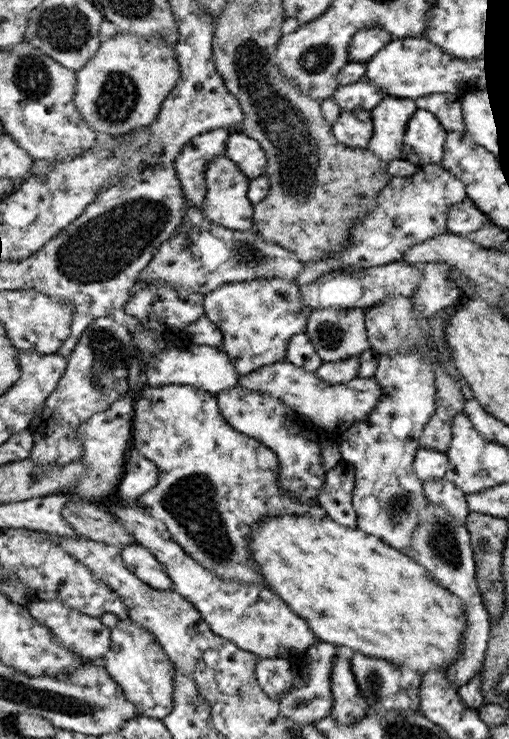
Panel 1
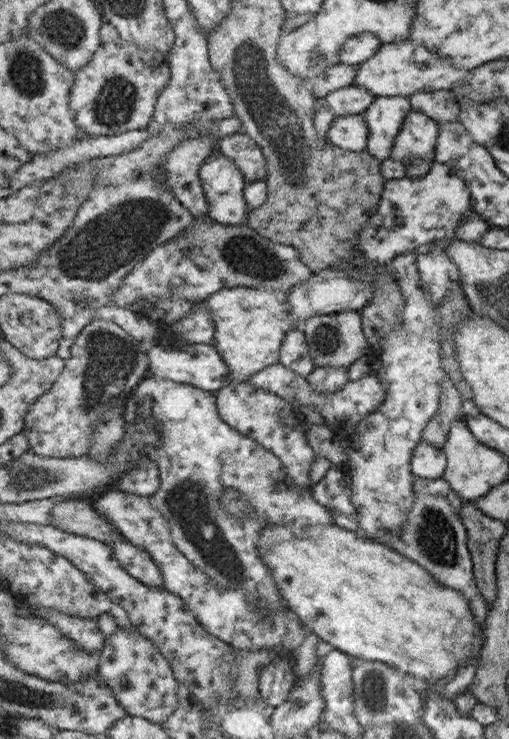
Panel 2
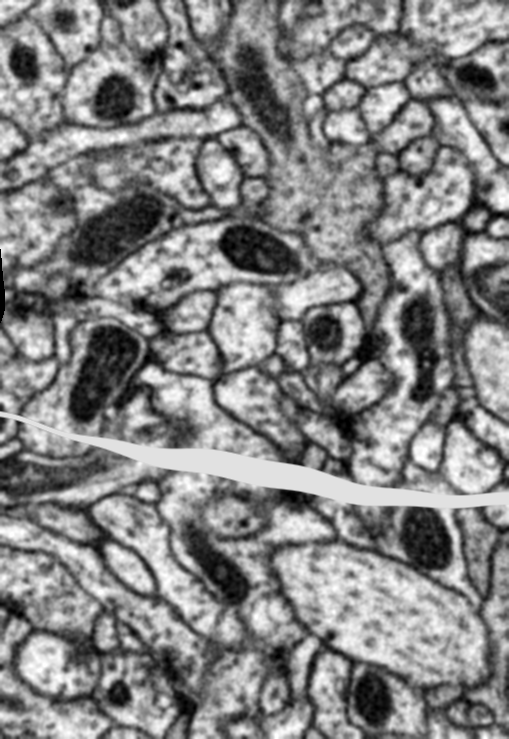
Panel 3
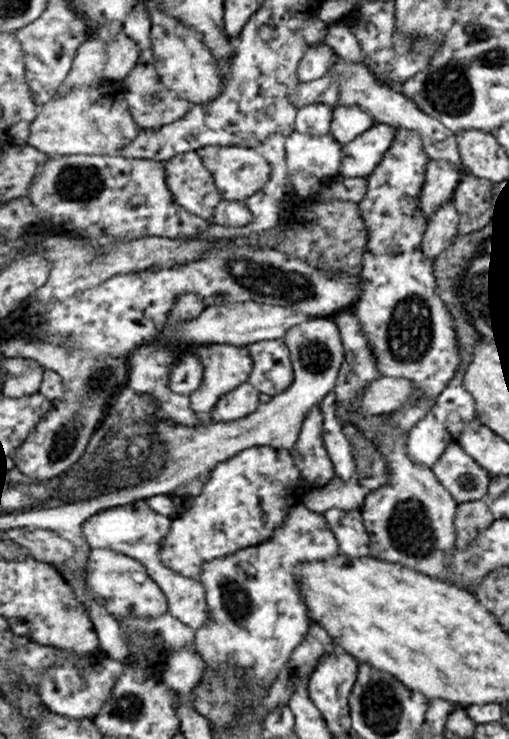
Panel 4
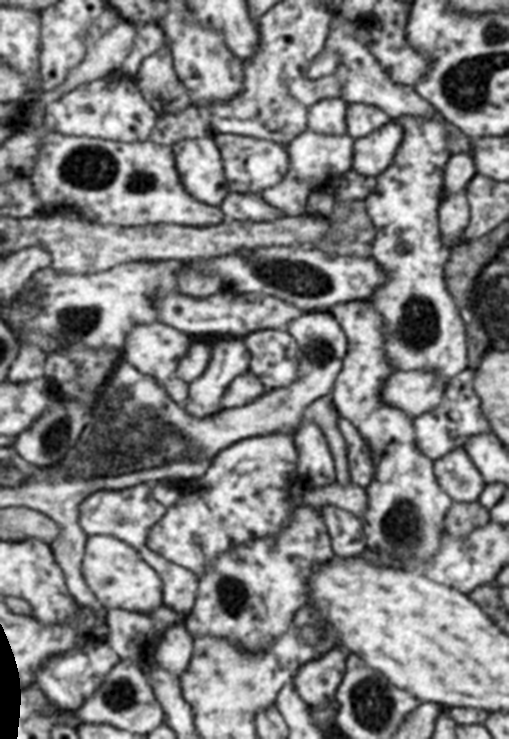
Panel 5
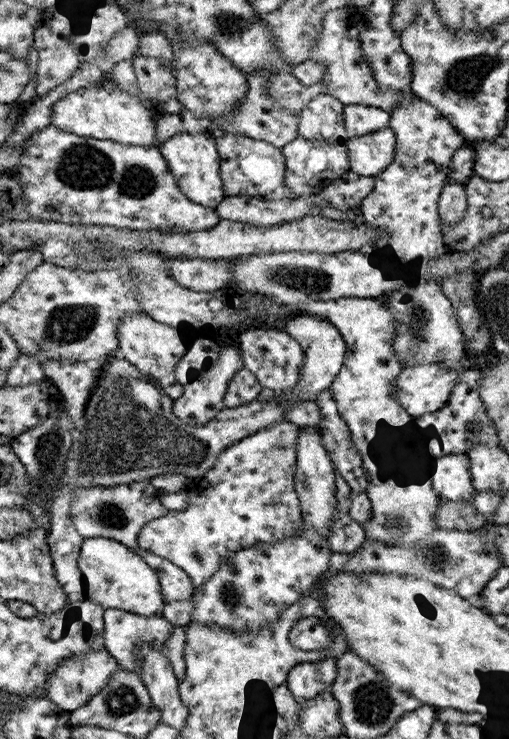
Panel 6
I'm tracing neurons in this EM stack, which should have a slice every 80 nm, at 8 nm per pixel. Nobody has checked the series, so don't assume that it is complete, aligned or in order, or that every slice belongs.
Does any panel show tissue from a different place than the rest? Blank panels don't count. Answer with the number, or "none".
none

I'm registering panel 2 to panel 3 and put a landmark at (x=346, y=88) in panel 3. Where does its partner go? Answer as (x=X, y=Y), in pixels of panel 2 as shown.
(x=345, y=97)

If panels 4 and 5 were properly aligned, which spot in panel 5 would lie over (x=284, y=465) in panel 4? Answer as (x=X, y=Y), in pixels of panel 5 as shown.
(x=286, y=457)

